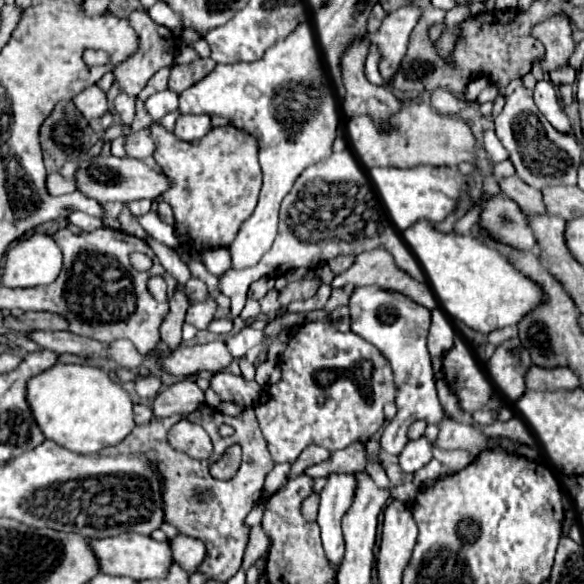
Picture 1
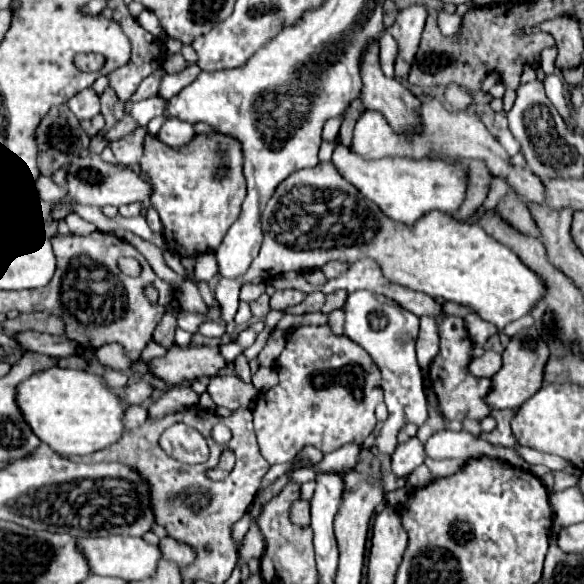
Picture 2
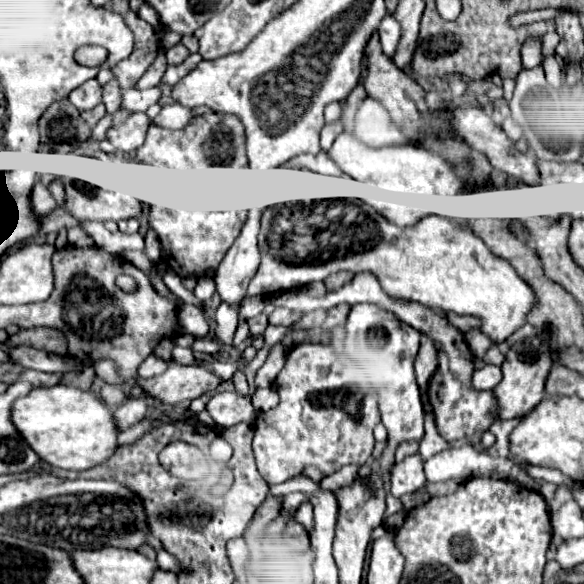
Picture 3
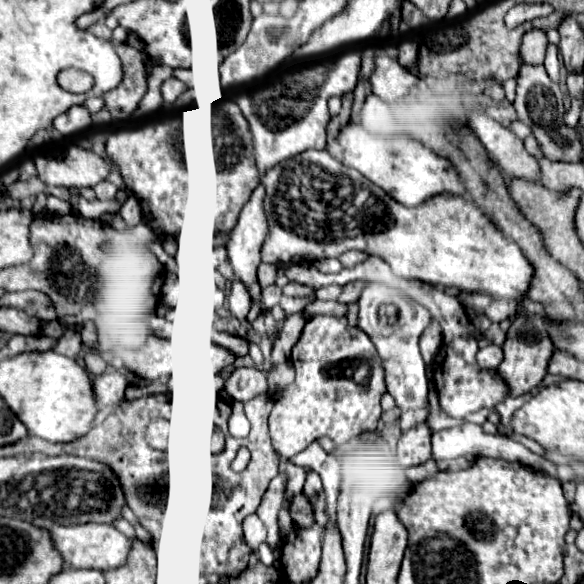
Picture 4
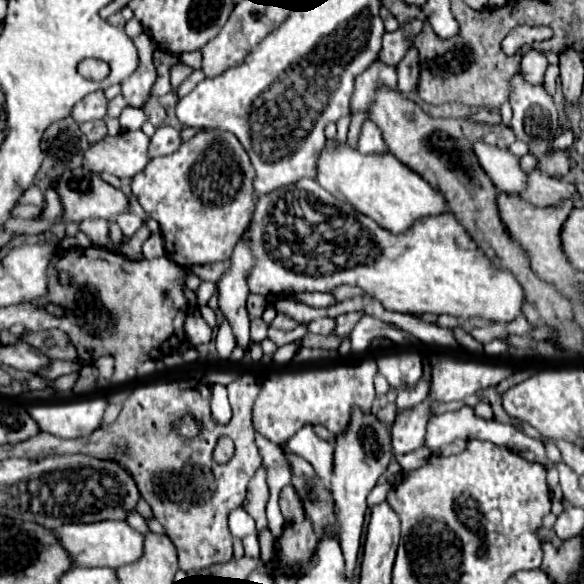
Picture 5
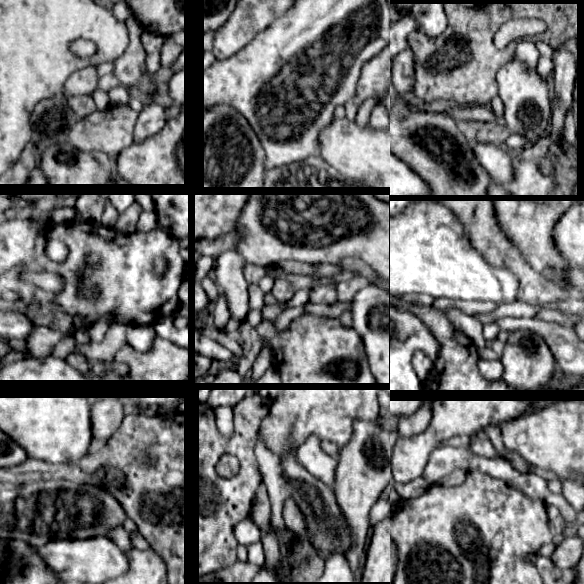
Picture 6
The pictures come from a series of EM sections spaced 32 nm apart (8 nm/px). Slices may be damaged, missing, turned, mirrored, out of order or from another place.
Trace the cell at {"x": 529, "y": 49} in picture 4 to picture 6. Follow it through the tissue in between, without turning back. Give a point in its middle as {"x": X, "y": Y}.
{"x": 526, "y": 51}

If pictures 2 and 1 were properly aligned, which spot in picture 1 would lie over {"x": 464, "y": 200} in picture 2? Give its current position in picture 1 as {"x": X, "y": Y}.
{"x": 452, "y": 206}

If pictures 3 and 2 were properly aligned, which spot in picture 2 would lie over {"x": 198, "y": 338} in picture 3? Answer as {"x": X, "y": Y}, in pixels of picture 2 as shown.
{"x": 199, "y": 320}

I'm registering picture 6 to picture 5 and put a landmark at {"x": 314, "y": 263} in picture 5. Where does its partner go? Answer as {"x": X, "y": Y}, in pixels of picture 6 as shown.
{"x": 312, "y": 235}

